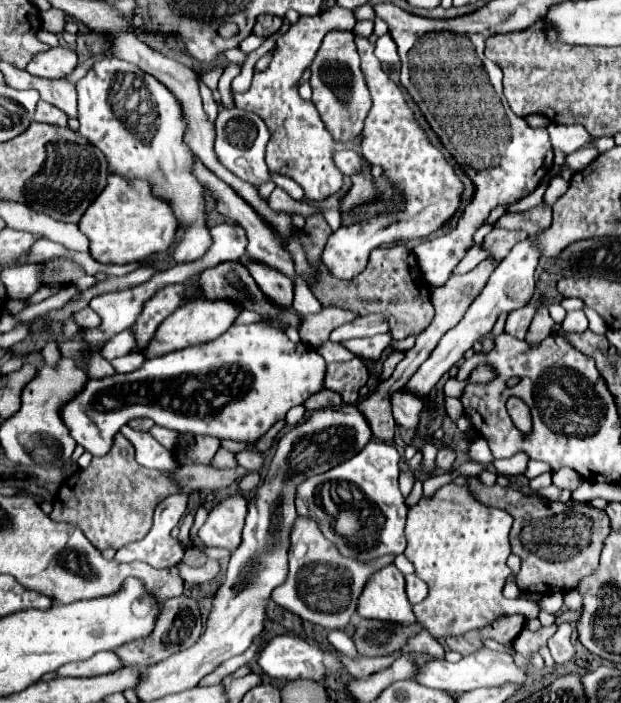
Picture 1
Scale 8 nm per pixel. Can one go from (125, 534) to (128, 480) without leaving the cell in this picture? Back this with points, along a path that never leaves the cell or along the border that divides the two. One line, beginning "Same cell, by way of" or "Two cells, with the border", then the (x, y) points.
Same cell, by way of (117, 507)

